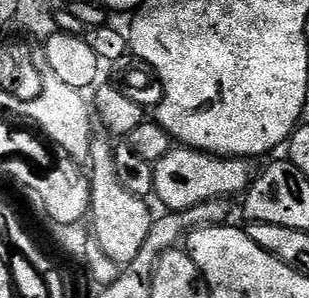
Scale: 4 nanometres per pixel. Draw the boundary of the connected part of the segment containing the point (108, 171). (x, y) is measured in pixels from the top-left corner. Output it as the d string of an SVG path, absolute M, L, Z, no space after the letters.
M95 139L90 145L88 160L89 163L94 163L94 169L89 169L88 172L90 177L89 219L94 220L93 243L98 244L100 250L104 250L104 254L108 254L108 258L112 258L114 264L125 266L132 262L132 258L136 258L136 254L140 254L140 246L144 246L144 238L148 238L148 230L152 223L150 208L132 189L126 188L117 166L114 165L114 148L108 141Z

